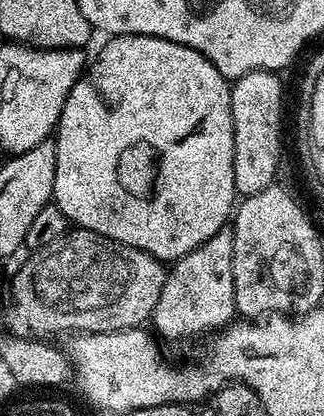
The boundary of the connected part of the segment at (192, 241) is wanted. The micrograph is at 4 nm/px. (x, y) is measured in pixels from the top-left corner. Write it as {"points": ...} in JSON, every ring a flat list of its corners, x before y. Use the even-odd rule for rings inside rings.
{"points":[[119,35,108,40,109,44,97,55,97,60,88,64,87,70,75,81,63,113,57,122,55,132,55,185,52,202,69,218,74,228,83,231,94,231,103,237,113,239,116,243,131,245,151,253,151,257,162,261,176,261,187,253,199,249,203,241,211,241,219,229,230,222,235,211,235,200,238,198,235,189,235,133,231,117,229,100,230,80,221,76,219,69,203,53,175,41,160,39,154,35]]}

